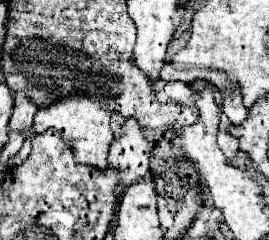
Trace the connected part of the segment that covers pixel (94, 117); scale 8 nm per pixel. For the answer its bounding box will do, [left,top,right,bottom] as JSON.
[34,94,114,170]

